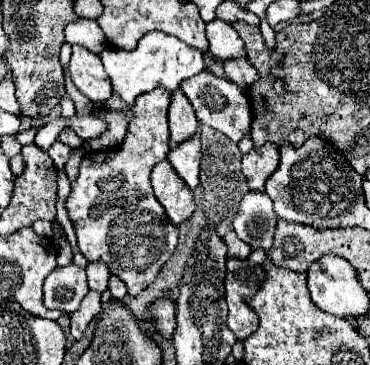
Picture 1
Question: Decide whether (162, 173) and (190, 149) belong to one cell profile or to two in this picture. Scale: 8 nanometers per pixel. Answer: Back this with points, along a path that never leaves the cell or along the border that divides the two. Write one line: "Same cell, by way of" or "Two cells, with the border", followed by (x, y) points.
Two cells, with the border (167, 159), (179, 175), (179, 178), (189, 187), (189, 190), (194, 191)

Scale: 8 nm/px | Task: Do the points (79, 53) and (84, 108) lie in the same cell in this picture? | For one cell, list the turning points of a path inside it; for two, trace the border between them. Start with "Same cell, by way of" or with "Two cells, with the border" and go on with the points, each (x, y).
Two cells, with the border (67, 69), (77, 90), (94, 103)

